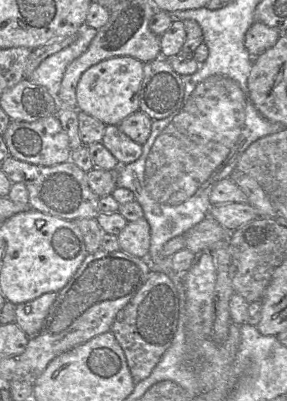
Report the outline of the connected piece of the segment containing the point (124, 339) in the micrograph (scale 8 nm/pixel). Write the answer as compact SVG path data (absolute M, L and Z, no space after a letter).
M154 270L134 297L117 313L111 326L111 332L122 347L133 380L136 383L147 378L170 347L179 321L179 297L173 280L164 272Z

